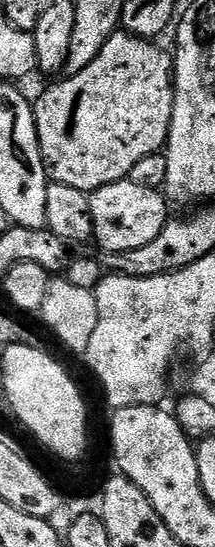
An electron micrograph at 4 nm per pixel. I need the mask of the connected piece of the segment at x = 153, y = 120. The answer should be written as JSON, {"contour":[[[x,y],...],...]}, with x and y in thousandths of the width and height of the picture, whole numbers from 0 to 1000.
{"contour":[[[553,57],[484,79],[465,101],[447,101],[391,130],[330,141],[293,139],[284,146],[153,186],[177,260],[233,331],[353,342],[353,349],[414,356],[488,338],[591,329],[614,305],[633,305],[670,283],[707,283],[767,267],[809,194],[809,113],[795,99],[767,97],[735,79]]]}

